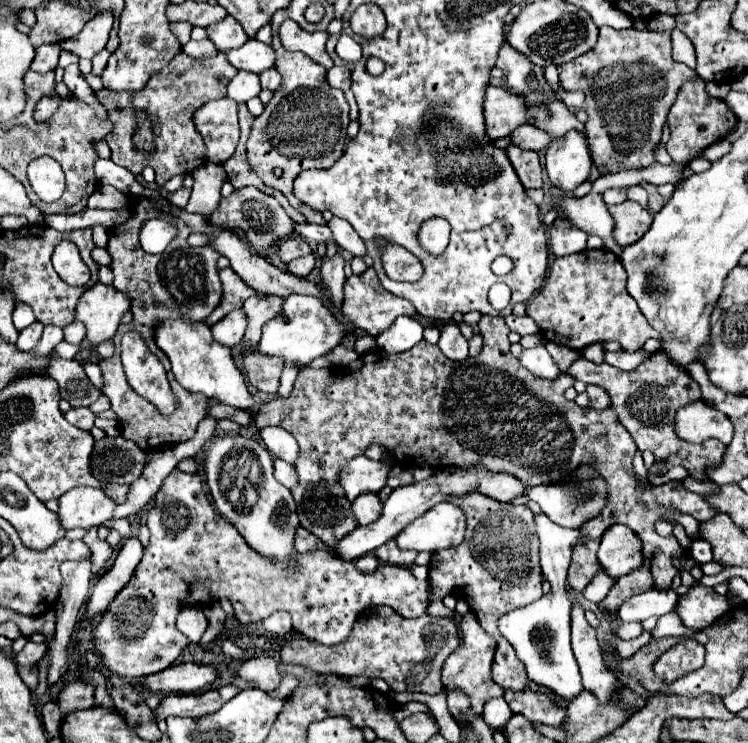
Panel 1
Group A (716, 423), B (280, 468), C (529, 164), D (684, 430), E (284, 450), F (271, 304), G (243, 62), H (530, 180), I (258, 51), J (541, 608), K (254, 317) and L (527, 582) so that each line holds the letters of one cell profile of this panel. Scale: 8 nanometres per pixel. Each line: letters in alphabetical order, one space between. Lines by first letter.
A D
B
C H
E
F K
G I
J
L

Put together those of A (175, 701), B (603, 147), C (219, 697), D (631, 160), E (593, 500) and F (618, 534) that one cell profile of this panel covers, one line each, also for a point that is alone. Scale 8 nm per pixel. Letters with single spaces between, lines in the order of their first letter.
A C
B D
E
F

